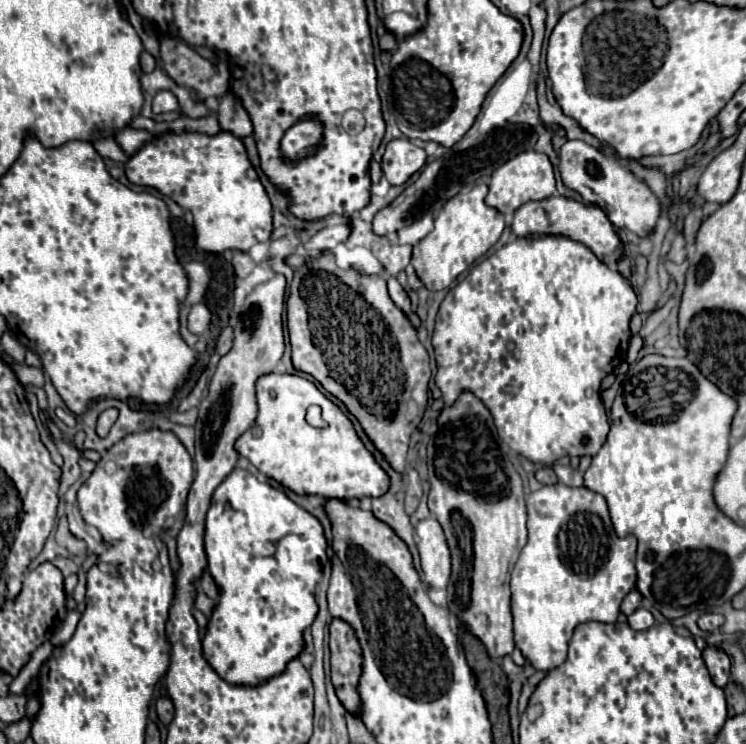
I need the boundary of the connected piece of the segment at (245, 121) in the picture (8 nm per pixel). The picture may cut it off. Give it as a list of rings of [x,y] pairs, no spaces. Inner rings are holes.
[[[228,90],[228,94],[224,94],[220,98],[220,128],[226,132],[232,132],[238,138],[244,138],[248,134],[252,134],[252,120],[248,116],[248,112],[244,110],[242,102],[238,96],[232,94],[232,90]]]

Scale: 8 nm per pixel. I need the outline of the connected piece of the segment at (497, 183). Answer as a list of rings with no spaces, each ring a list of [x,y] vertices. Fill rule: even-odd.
[[[524,150],[516,158],[510,158],[504,166],[496,168],[490,180],[490,192],[486,196],[486,204],[500,210],[502,214],[514,214],[522,204],[530,200],[542,200],[556,192],[554,182],[554,168],[546,154],[536,150]]]

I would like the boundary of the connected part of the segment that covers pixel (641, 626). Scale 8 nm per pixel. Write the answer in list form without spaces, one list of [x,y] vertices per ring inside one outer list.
[[[638,608],[634,614],[628,616],[628,624],[632,630],[646,630],[654,624],[654,618],[646,608]]]

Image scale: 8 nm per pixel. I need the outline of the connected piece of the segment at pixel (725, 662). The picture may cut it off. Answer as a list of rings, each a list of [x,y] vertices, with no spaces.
[[[712,646],[702,652],[702,658],[704,658],[706,666],[708,666],[712,682],[716,686],[724,688],[728,684],[728,678],[730,678],[730,658],[722,650],[712,648]]]

